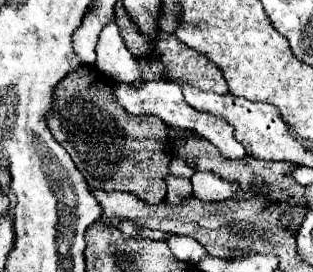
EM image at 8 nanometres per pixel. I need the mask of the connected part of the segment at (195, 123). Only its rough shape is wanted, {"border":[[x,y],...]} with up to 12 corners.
{"border":[[113,82],[111,94],[133,116],[153,114],[197,132],[225,158],[246,156],[233,128],[187,106],[173,82]]}

